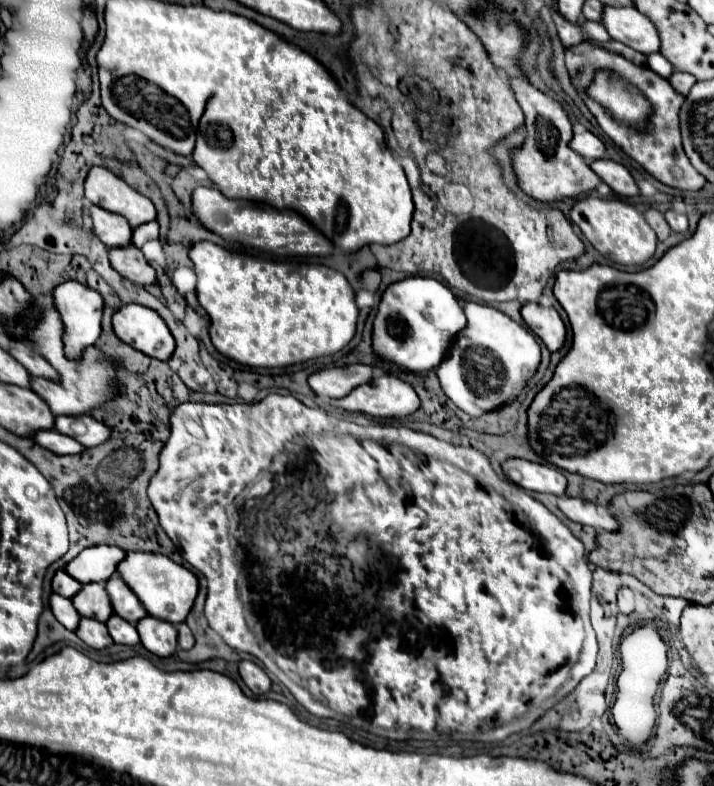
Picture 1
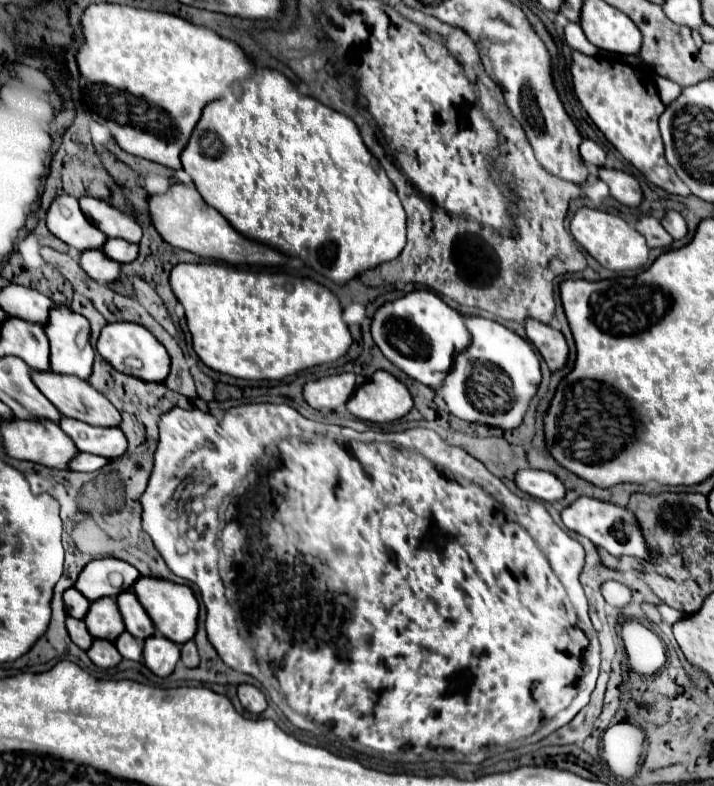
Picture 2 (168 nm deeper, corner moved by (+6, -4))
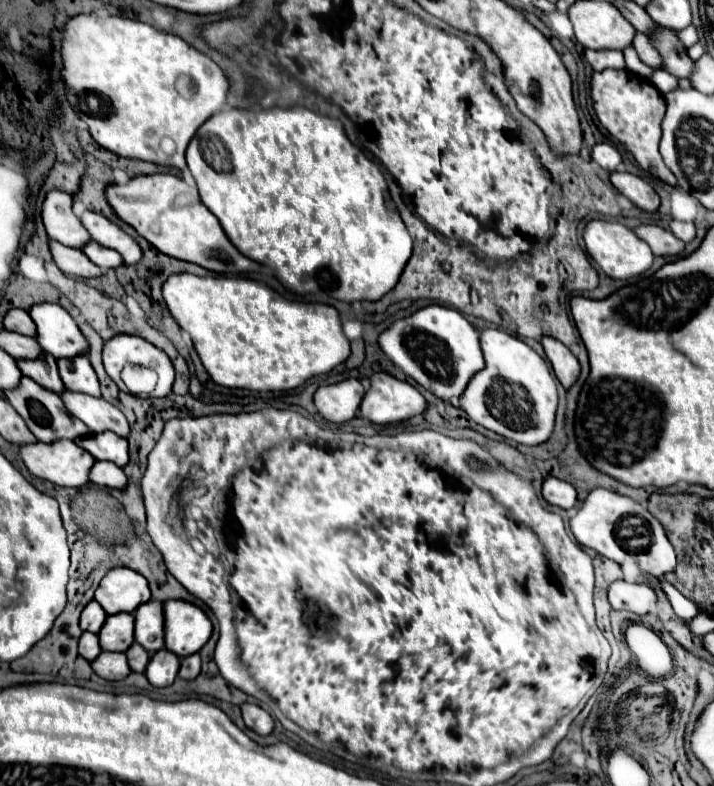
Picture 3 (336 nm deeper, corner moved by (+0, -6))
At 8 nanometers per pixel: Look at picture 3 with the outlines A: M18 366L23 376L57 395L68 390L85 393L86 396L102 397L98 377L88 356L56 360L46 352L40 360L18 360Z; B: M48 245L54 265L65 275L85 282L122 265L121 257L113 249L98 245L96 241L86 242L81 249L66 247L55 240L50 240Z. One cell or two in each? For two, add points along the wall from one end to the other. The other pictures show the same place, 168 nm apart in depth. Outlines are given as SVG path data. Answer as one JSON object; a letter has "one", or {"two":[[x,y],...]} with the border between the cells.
{"A":{"two":[[57,360],[60,380],[66,389]]},"B":{"two":[[81,249],[87,258],[102,271]]}}

